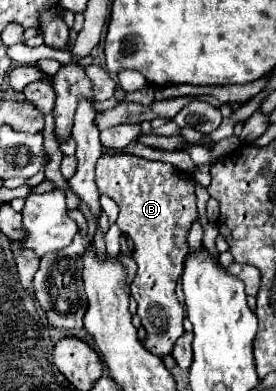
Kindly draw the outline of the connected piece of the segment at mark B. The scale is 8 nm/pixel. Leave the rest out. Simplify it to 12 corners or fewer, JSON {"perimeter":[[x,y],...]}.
{"perimeter":[[103,155],[95,181],[133,239],[131,297],[163,357],[183,335],[175,297],[193,185],[175,167]]}

